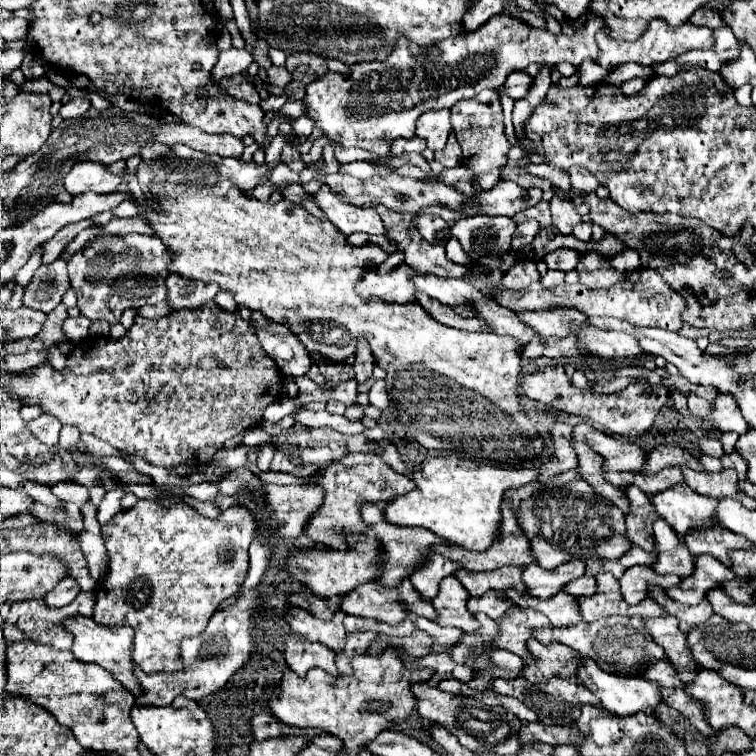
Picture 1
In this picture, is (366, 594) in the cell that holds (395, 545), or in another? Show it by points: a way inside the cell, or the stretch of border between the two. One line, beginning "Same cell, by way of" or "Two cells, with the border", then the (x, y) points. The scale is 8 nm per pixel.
Two cells, with the border (380, 583), (382, 585), (385, 585), (386, 587), (399, 587), (405, 580), (410, 579)

